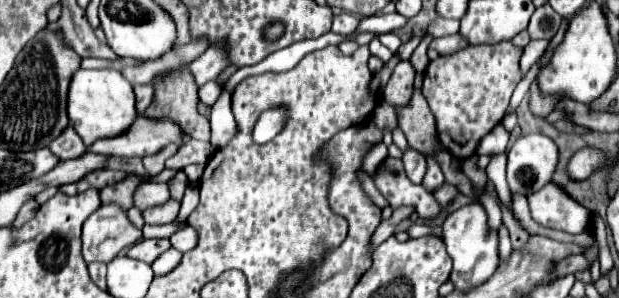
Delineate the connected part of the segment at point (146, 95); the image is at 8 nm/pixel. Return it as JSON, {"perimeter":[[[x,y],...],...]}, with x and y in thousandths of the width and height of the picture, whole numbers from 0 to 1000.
{"perimeter":[[[244,282],[231,285],[231,289],[218,289],[216,315],[220,329],[220,362],[221,376],[234,376],[237,369],[237,356],[247,342],[247,295],[244,295]]]}

